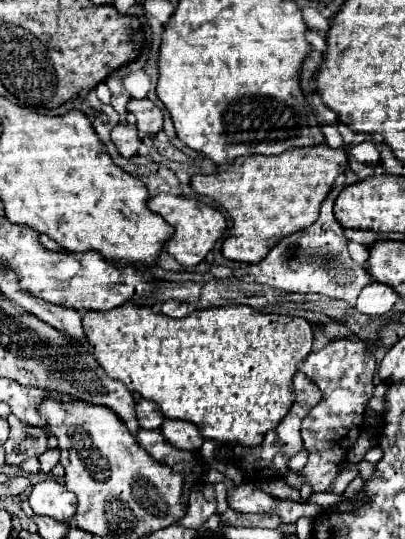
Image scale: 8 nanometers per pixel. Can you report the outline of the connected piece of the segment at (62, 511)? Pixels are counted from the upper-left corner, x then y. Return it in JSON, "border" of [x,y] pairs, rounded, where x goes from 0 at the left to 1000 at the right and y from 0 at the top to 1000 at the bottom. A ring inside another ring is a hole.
{"border":[[[116,889],[81,900],[72,937],[91,955],[116,955],[131,963],[175,963],[190,944],[190,926],[175,911],[165,911],[156,896]]]}

